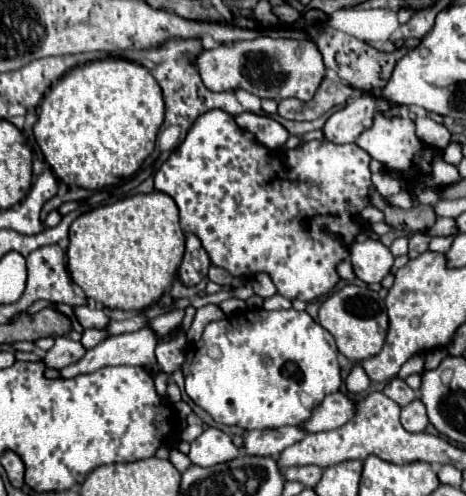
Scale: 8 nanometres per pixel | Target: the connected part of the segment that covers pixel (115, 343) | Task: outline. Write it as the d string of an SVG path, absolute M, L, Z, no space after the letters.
M141 328L131 334L111 336L105 342L97 344L95 348L87 350L79 362L61 368L59 378L75 378L77 374L91 374L93 370L99 370L105 366L155 364L157 340L159 336L153 334L149 328Z

